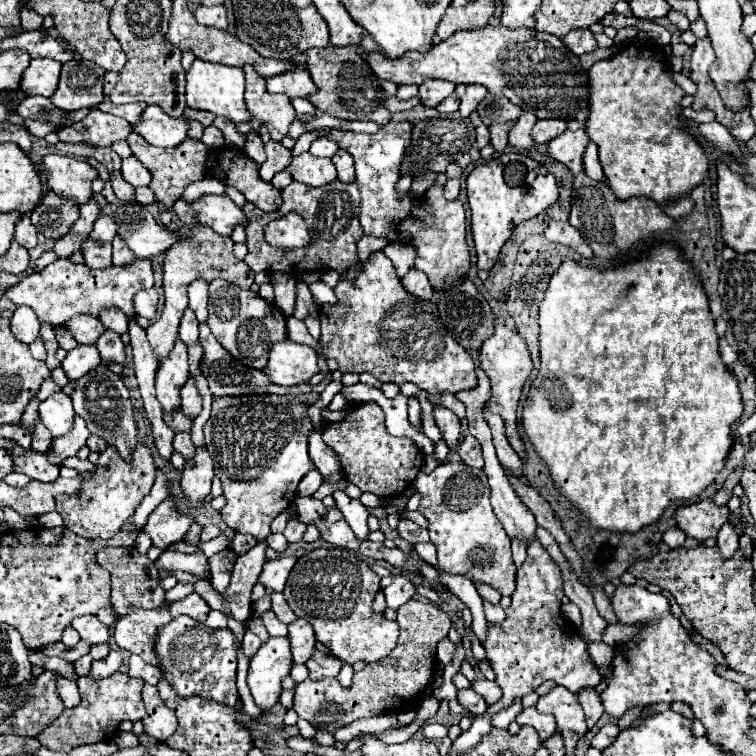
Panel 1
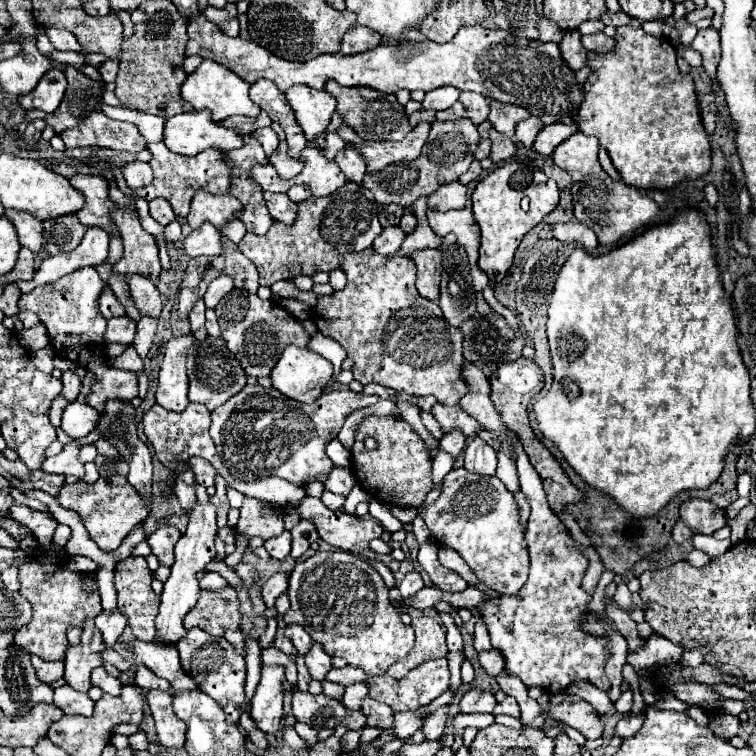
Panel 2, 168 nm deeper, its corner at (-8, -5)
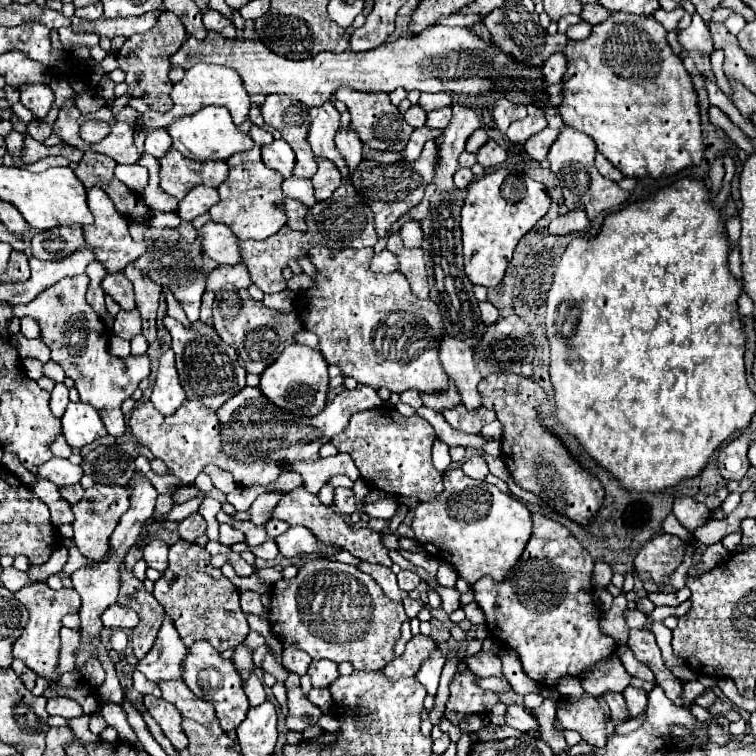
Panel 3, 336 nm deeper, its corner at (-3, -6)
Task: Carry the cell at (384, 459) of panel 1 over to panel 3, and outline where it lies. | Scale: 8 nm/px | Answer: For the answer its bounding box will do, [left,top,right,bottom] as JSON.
[331,406,443,502]

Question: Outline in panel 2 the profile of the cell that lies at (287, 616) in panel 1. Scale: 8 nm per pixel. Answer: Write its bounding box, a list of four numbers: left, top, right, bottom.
[284,623,312,655]

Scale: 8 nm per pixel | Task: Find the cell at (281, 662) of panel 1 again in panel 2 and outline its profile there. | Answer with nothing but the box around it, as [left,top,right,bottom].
[250,665,284,733]

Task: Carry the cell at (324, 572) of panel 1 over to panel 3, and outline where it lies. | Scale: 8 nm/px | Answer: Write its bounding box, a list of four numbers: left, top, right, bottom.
[269,558,407,670]

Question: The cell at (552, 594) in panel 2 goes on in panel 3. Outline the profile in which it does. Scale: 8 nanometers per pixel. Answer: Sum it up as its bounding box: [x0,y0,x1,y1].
[475,514,617,686]

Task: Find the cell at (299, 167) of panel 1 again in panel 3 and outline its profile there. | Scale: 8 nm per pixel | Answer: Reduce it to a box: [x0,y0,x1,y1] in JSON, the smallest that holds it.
[311,158,343,202]

